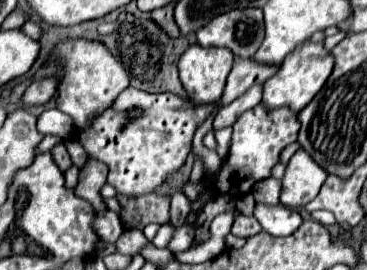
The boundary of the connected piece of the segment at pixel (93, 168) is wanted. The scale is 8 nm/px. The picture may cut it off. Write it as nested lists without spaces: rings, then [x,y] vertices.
[[[88,158],[88,164],[80,170],[80,180],[78,180],[78,186],[76,186],[76,194],[80,198],[88,200],[94,206],[94,210],[98,210],[98,212],[108,210],[106,202],[100,194],[102,186],[106,184],[106,176],[108,176],[108,168],[102,166],[100,162]]]

